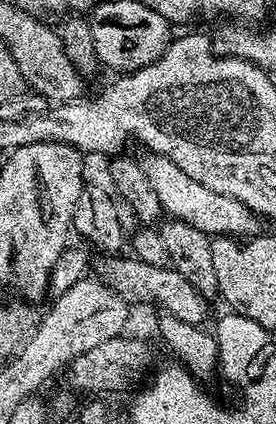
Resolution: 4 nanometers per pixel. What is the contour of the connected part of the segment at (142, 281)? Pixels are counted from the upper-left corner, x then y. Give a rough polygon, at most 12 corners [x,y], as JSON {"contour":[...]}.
{"contour":[[108,255],[99,280],[123,301],[203,326],[209,298],[171,267]]}

